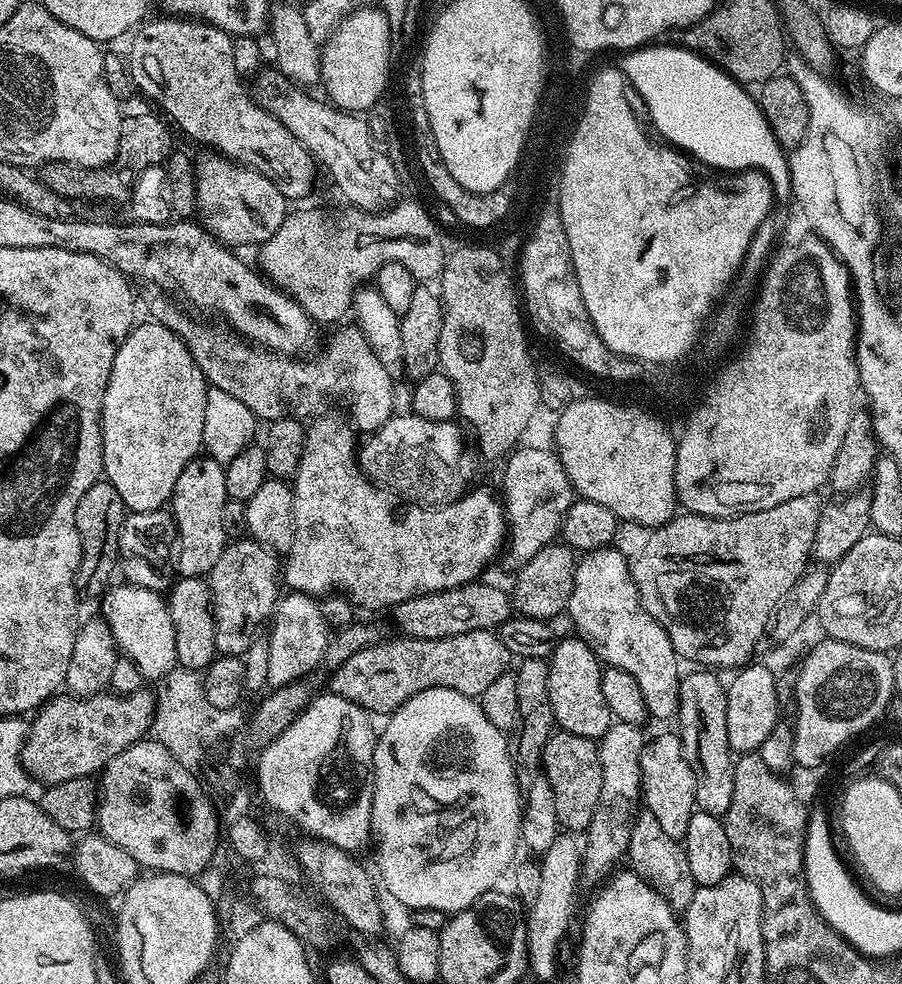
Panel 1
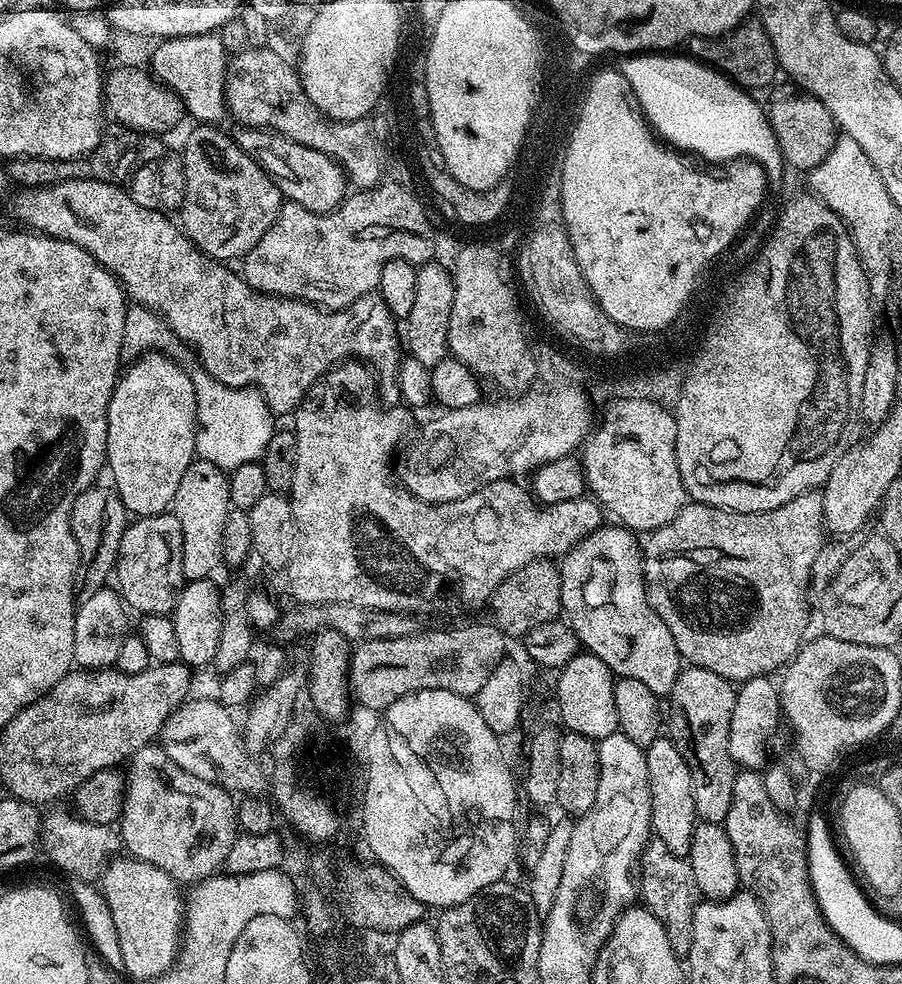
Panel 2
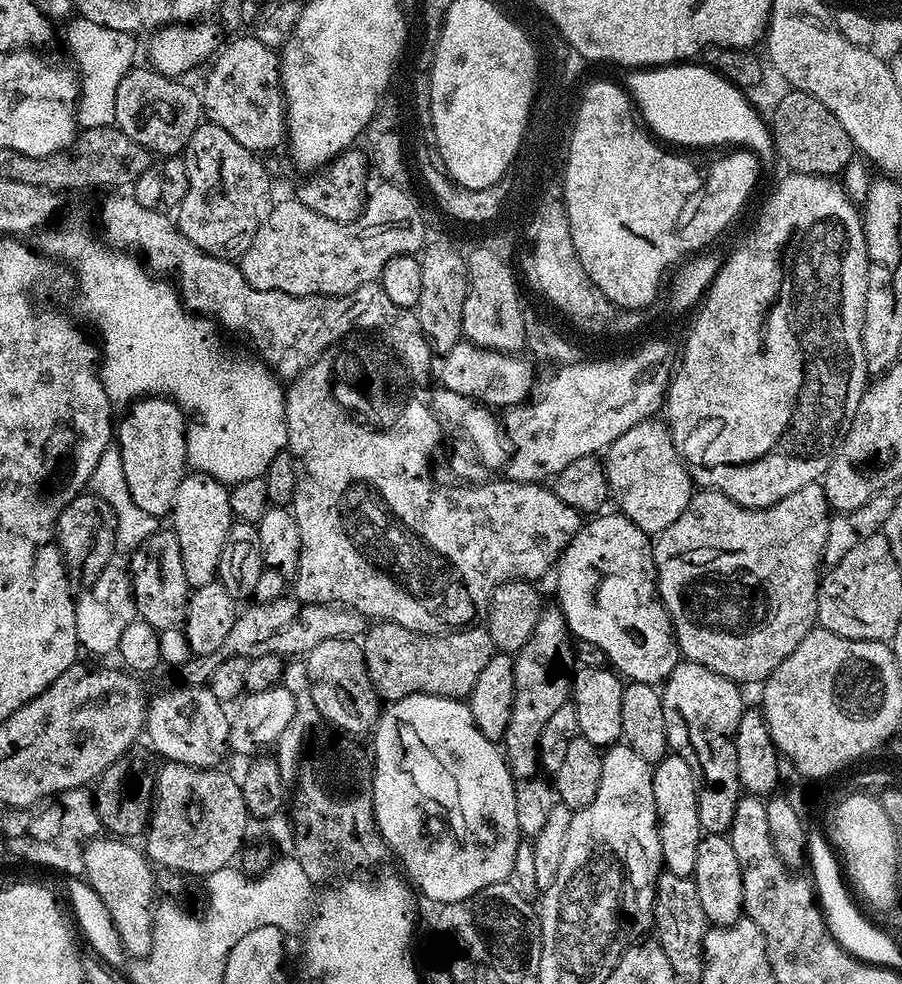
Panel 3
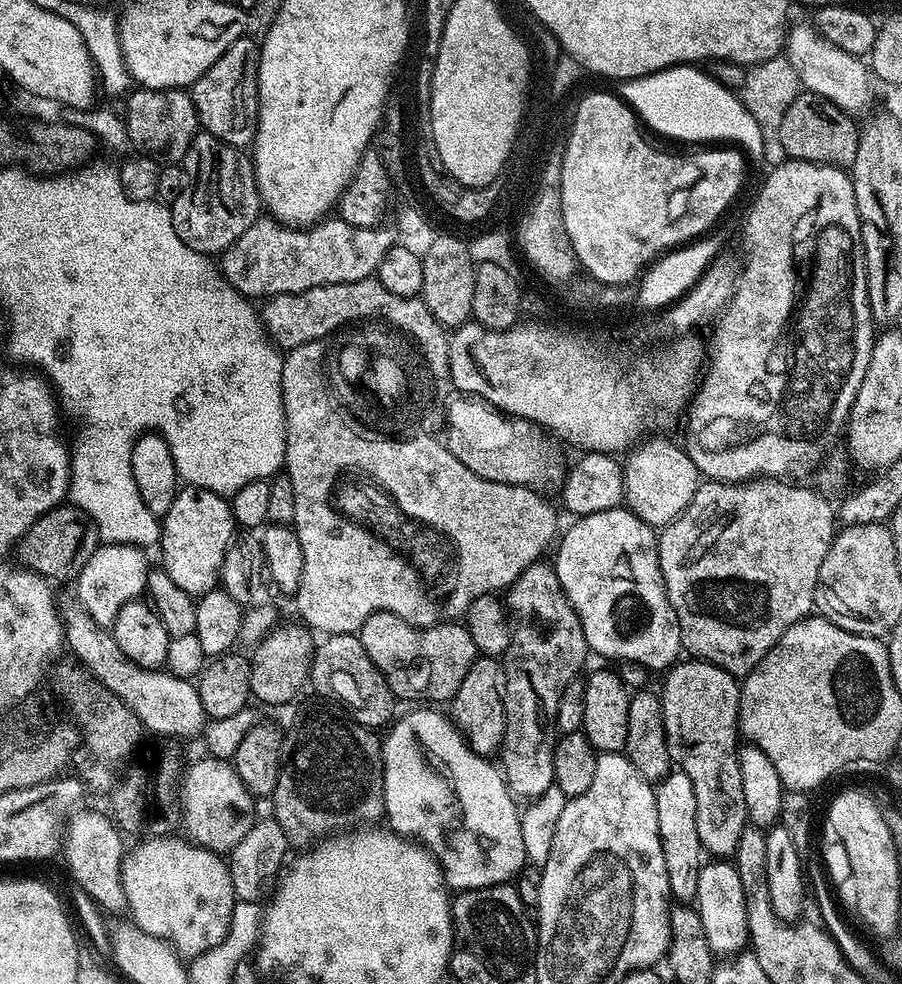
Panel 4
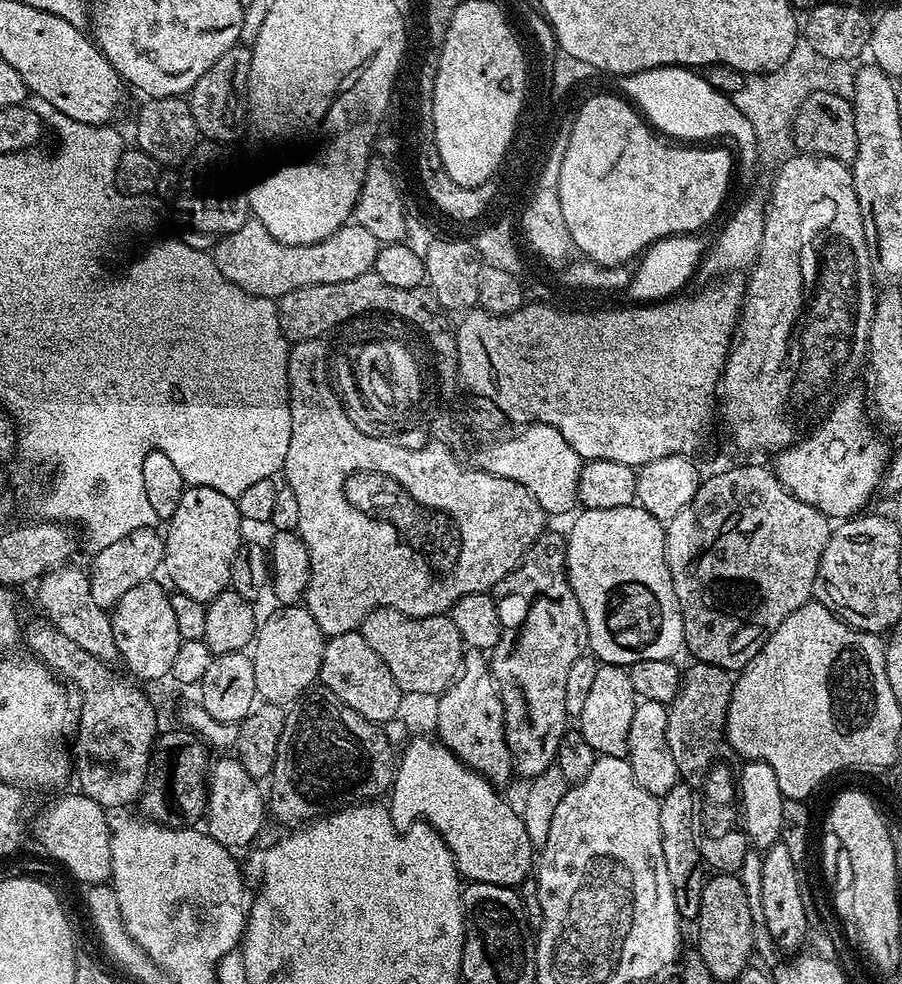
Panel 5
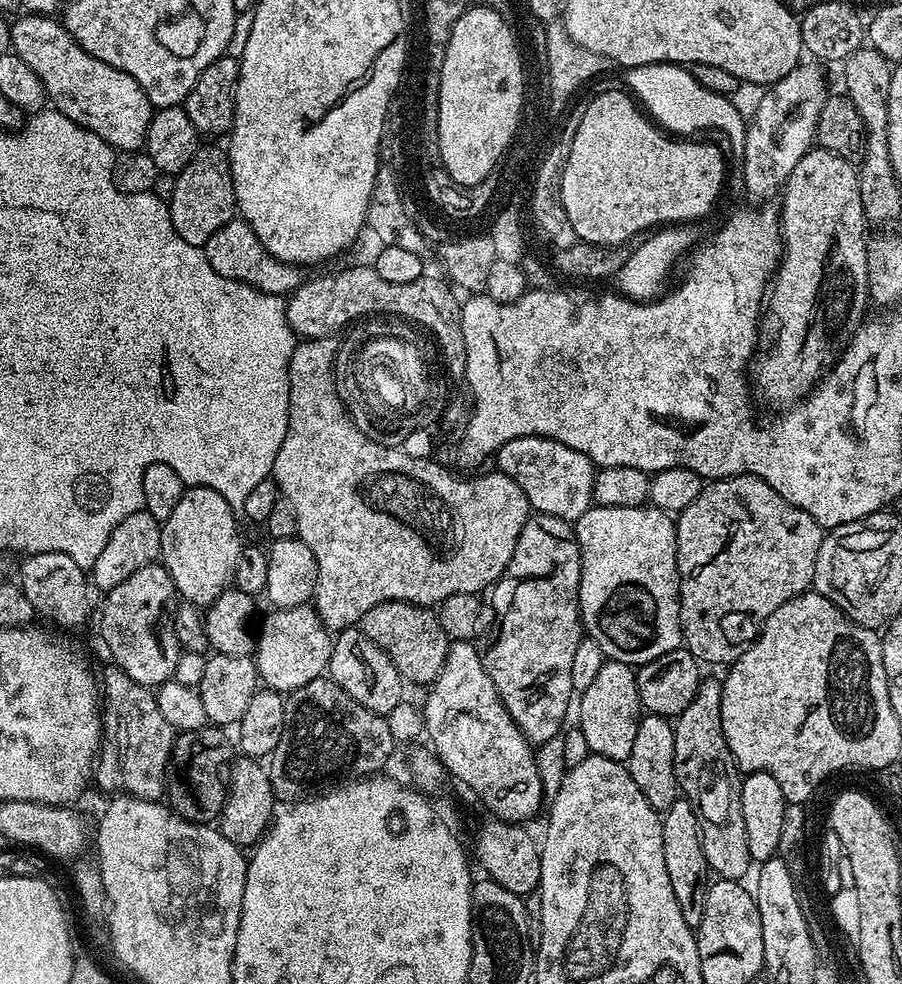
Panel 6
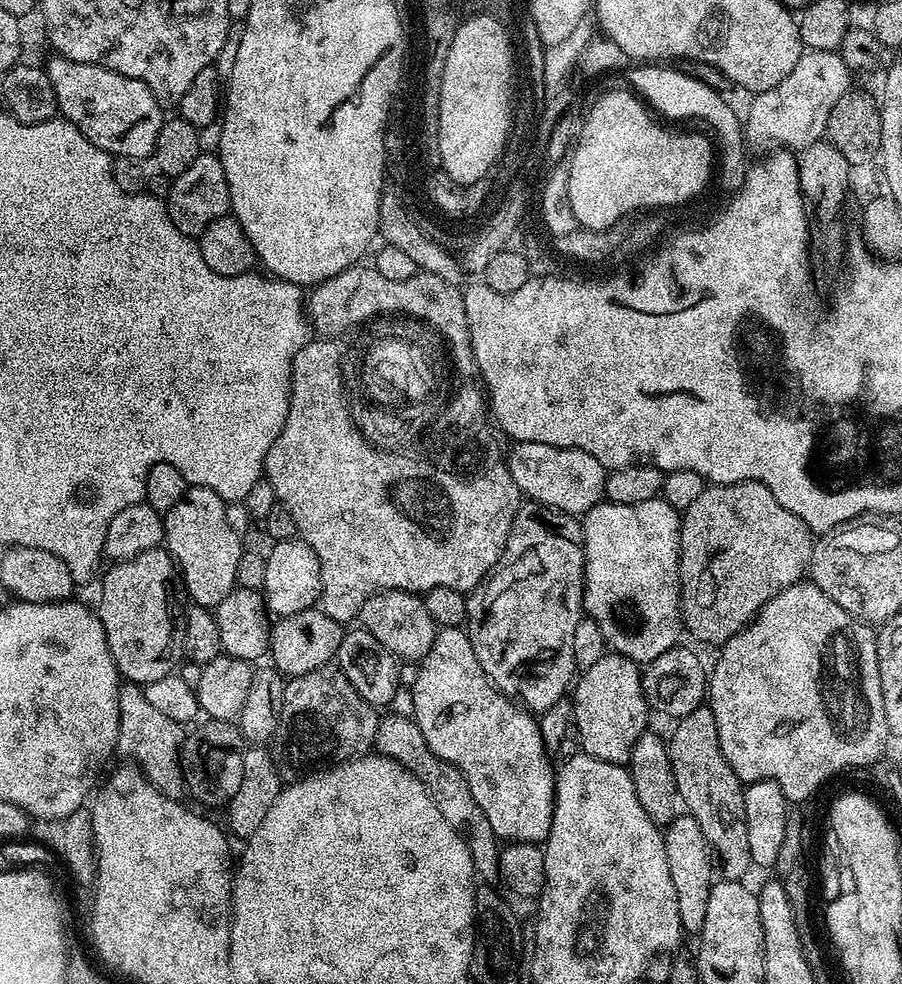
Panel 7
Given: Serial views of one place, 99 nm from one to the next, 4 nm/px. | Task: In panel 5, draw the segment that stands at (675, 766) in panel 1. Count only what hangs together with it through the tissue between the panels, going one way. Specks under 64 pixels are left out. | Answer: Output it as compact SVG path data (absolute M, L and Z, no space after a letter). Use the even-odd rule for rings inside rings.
M677 782L660 800L660 829L662 830L662 858L666 858L666 874L670 874L670 886L674 890L674 906L681 921L699 921L702 910L702 890L706 883L706 865L700 856L698 839L698 801L695 792L683 782Z

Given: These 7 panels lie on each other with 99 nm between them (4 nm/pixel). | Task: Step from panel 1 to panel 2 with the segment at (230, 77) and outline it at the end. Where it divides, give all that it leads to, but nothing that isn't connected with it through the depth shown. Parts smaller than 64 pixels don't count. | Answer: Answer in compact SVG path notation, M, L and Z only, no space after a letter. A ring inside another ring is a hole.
M207 32L197 36L175 36L172 40L160 40L157 45L152 52L152 76L176 92L189 117L193 116L200 124L219 125L219 120L226 116L224 75L230 59L219 35ZM241 127L239 131L240 133L235 133L234 136L236 145L250 158L254 158L254 162L258 162L260 167L276 181L276 185L280 188L281 197L285 201L302 206L311 212L332 212L346 199L346 193L350 188L350 181L340 169L339 164L335 160L331 160L326 154L322 154L310 146L302 146L298 142L294 142L290 138L286 138L282 134L267 128Z

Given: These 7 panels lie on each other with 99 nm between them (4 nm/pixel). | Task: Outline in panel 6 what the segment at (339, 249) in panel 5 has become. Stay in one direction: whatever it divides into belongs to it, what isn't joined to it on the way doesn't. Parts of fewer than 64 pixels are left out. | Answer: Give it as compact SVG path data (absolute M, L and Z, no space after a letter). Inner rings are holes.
M233 218L226 222L226 226L222 226L222 230L214 230L203 249L204 256L210 262L210 266L214 266L218 275L227 280L248 284L260 292L287 297L302 283L301 269L274 258L274 254L270 254L266 246L262 246L258 234L254 234L254 230L243 218Z

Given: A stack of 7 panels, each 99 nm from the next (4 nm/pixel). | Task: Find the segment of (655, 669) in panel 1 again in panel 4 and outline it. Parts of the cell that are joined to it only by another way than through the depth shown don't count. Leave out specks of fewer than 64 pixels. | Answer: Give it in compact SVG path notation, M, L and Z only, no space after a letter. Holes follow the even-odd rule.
M624 506L582 516L571 522L573 524L565 532L563 529L555 545L554 567L566 598L574 606L582 622L589 649L595 655L597 652L600 656L613 656L613 661L616 662L629 660L647 670L671 668L681 659L682 645L678 618L674 614L674 606L670 606L670 598L666 594L660 569L660 541L657 529Z

